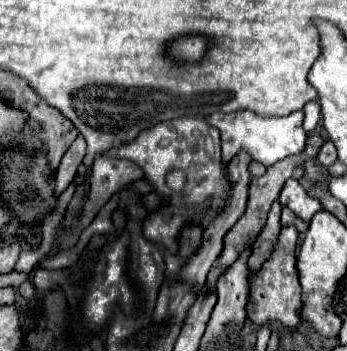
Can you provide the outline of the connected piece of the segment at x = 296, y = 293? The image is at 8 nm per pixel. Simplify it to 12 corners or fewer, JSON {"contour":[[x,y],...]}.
{"contour":[[284,226],[248,276],[248,318],[300,324],[298,230]]}

